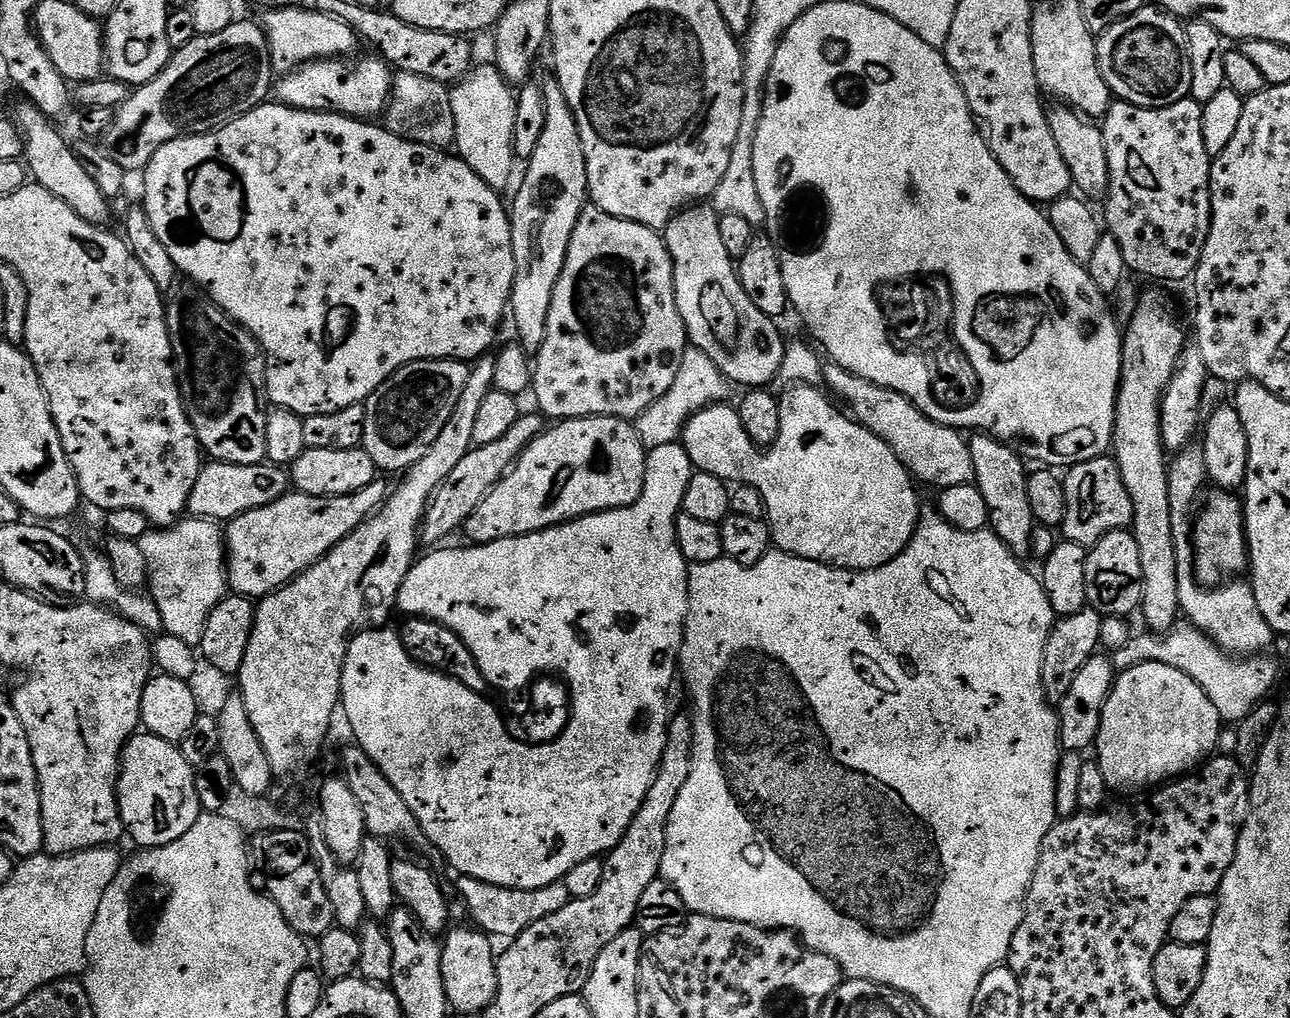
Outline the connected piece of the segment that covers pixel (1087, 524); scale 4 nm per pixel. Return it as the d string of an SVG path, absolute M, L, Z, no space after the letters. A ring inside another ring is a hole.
M1107 455L1094 458L1090 462L1071 465L1068 476L1063 477L1066 490L1066 518L1062 525L1063 539L1081 544L1086 549L1111 532L1131 529L1134 506L1130 494L1126 494L1126 482L1118 470L1115 459ZM1064 532L1064 533L1063 533Z

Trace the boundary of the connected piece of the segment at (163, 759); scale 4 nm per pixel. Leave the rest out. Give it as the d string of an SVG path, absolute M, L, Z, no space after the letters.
M137 734L129 738L120 754L120 775L116 777L116 797L120 807L120 820L127 839L132 839L137 849L161 848L186 834L202 815L196 789L194 765L186 762L177 745L151 734Z

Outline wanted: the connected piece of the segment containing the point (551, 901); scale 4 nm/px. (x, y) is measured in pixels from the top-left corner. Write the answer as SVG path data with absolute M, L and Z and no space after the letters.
M460 876L457 881L456 888L460 891L460 900L464 903L465 910L472 915L471 923L492 938L521 936L526 929L534 926L534 922L542 922L542 918L562 910L562 906L566 906L570 899L562 882L538 886L538 890L514 890L506 886L494 886L490 882L482 882L469 876Z

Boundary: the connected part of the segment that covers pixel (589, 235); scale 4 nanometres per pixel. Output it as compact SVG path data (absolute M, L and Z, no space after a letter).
M586 206L578 218L578 226L574 226L574 238L570 238L570 250L566 254L566 266L562 266L562 274L558 278L558 286L554 286L554 298L550 306L550 318L546 318L546 338L540 351L534 356L531 391L536 392L536 404L541 413L549 421L581 420L584 416L616 416L620 420L631 421L641 416L670 386L674 386L674 378L678 378L678 370L682 367L682 358L690 346L688 331L682 322L682 314L676 301L674 286L674 270L672 255L664 243L664 237L653 228L642 226L638 222L630 222L622 218L614 218L603 212L601 208Z

